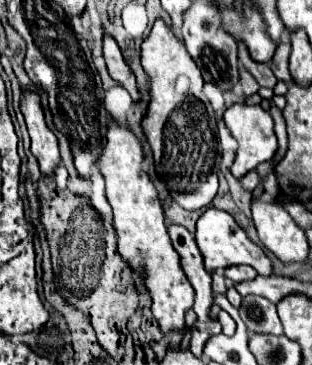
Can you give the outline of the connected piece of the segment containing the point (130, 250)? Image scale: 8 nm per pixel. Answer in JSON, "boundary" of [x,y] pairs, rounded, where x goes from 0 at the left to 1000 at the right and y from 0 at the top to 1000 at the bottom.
{"boundary":[[[349,323],[337,400],[317,427],[317,460],[324,477],[337,482],[337,526],[362,570],[381,690],[420,729],[446,729],[446,723],[458,729],[465,778],[490,822],[484,849],[516,893],[516,910],[522,915],[548,915],[554,904],[593,910],[593,855],[619,838],[619,789],[593,762],[574,723],[574,701],[548,674],[510,532],[484,504],[478,477],[452,455],[458,433],[465,433],[458,400],[446,378],[413,351]]]}

